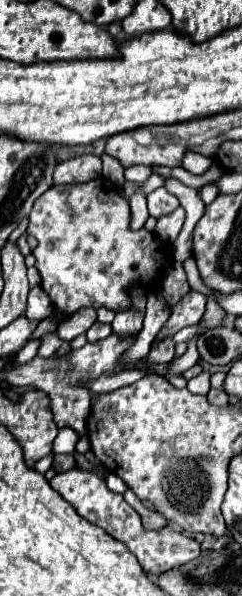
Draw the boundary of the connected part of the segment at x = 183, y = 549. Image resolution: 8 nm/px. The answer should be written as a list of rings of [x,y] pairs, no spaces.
[[[73,468],[61,474],[55,474],[49,480],[51,488],[55,488],[75,510],[95,526],[103,528],[109,536],[115,540],[123,542],[131,554],[137,556],[141,568],[145,570],[147,576],[159,576],[167,570],[181,568],[187,562],[193,562],[201,554],[201,544],[195,538],[189,538],[177,530],[173,530],[169,524],[163,526],[161,530],[143,530],[141,526],[141,516],[123,500],[121,494],[115,494],[107,490],[105,480],[95,476],[93,472],[85,472],[81,468]]]

